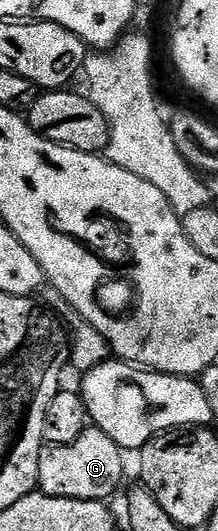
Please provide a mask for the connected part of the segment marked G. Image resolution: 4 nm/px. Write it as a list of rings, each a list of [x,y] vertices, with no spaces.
[[[89,428],[73,444],[44,445],[39,454],[38,489],[65,500],[111,500],[123,482],[124,451],[105,432]]]

